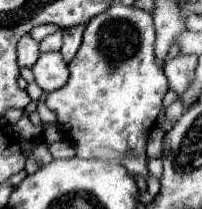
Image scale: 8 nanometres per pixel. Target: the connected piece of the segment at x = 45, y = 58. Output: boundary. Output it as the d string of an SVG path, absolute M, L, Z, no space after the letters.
M46 52L40 54L38 62L32 68L36 84L44 92L54 92L60 90L68 82L68 68L66 62L62 60L60 52Z

